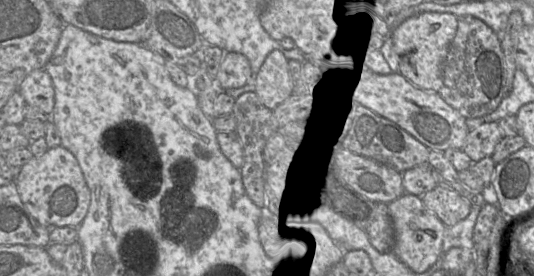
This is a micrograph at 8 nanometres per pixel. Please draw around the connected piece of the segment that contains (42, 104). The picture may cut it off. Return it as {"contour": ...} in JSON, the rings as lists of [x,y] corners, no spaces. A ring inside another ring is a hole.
{"contour":[[[45,69],[34,70],[25,76],[17,91],[27,104],[52,113],[55,106],[55,89],[52,78]]]}

